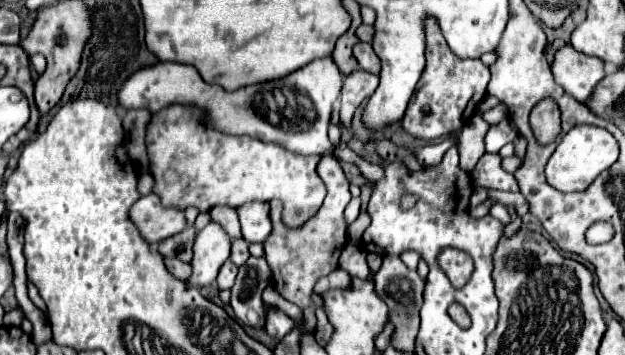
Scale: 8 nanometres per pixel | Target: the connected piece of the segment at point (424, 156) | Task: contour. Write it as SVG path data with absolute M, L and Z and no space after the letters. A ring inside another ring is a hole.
M456 133L448 135L440 145L426 145L426 147L416 147L414 153L418 157L420 163L428 163L428 165L438 165L442 161L442 155L456 145Z

